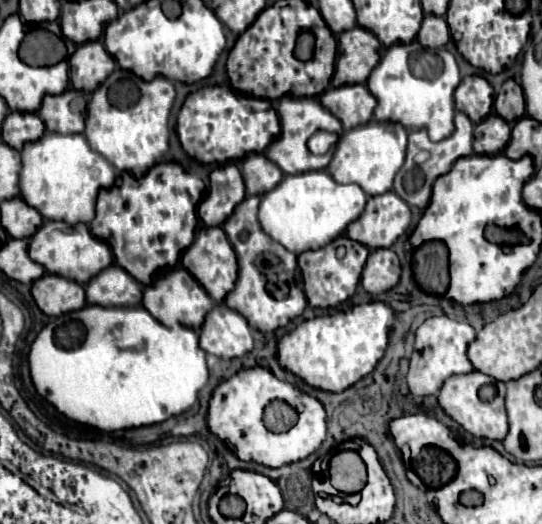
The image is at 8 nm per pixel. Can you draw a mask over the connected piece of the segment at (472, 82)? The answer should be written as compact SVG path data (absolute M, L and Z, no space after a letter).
M479 75L465 77L455 89L455 107L467 113L473 123L483 121L493 107L493 87Z

